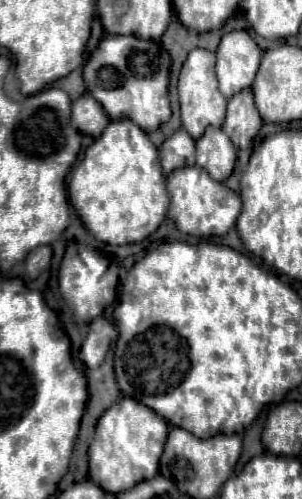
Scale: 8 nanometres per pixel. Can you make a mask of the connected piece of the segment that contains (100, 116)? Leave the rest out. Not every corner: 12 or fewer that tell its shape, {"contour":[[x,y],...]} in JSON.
{"contour":[[89,93],[73,101],[73,127],[99,137],[107,113]]}

